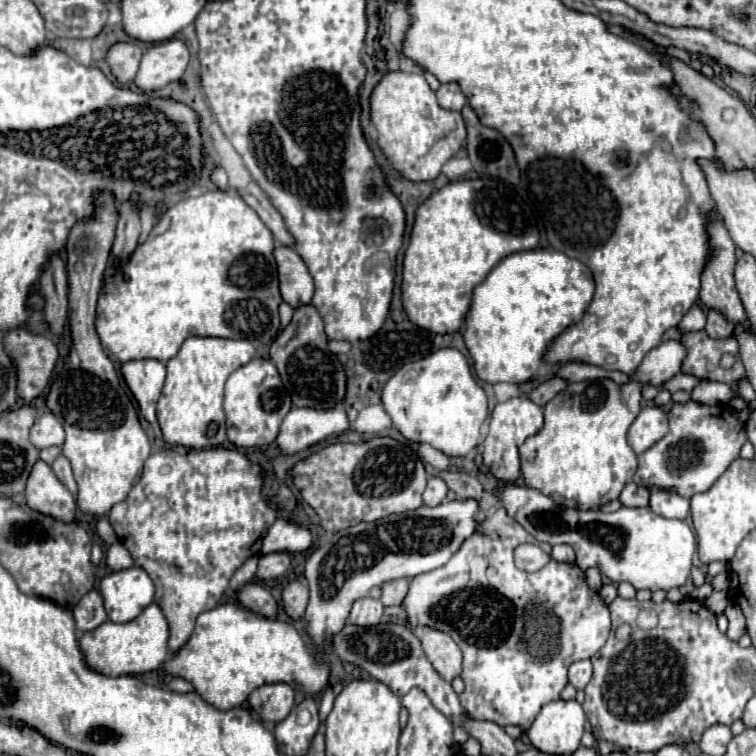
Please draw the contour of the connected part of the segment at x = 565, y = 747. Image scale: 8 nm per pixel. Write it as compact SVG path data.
M553 700L537 714L527 736L545 754L573 754L581 744L585 720L577 700Z

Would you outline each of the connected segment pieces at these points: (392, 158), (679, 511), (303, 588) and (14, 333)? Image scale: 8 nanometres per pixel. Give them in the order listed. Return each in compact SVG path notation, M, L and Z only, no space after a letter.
M385 74L373 88L369 106L371 122L379 134L377 144L381 152L403 178L413 182L437 178L441 166L459 152L467 138L461 114L437 104L435 92L429 88L423 74Z
M653 490L651 500L649 500L649 508L663 518L683 520L689 514L689 500L679 494L671 494L667 490Z
M296 578L289 581L283 589L285 612L291 618L303 618L309 601L309 588L305 578Z
M25 328L9 330L3 348L17 372L17 394L29 402L49 384L57 362L57 346L47 336L33 336Z

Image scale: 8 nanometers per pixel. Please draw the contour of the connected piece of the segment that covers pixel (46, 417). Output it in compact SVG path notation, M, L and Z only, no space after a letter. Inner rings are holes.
M47 412L35 420L29 438L37 450L43 450L49 446L63 446L65 430L63 426L59 426L59 420L51 412Z

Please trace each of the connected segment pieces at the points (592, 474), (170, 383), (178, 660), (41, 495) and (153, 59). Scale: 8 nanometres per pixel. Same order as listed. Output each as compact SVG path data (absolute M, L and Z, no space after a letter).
M671 340L647 352L643 362L635 370L635 378L629 378L629 382L625 384L617 384L611 378L567 384L551 402L547 402L543 428L535 436L529 436L519 446L521 474L525 484L529 488L539 490L541 494L547 494L549 498L559 502L559 506L577 510L601 508L603 504L615 500L637 470L637 454L627 444L627 430L641 410L641 390L645 384L663 386L669 378L679 374L683 358L685 358L683 344L679 340Z
M187 338L175 358L167 362L167 380L163 394L157 402L157 422L167 444L181 444L187 448L213 448L227 440L225 432L225 412L223 412L223 386L231 372L245 366L255 356L255 348L249 340L229 340L229 338Z
M231 602L201 612L191 638L177 654L163 662L163 670L191 682L195 692L217 710L241 706L251 690L263 684L293 682L305 694L317 694L329 682L329 666L313 656L293 624L263 618Z
M37 460L29 474L25 500L29 508L41 514L51 514L63 522L73 522L75 518L75 498L43 460Z
M165 40L153 44L141 60L139 72L135 76L137 88L143 92L153 92L167 86L173 80L179 80L189 64L189 50L183 40Z

